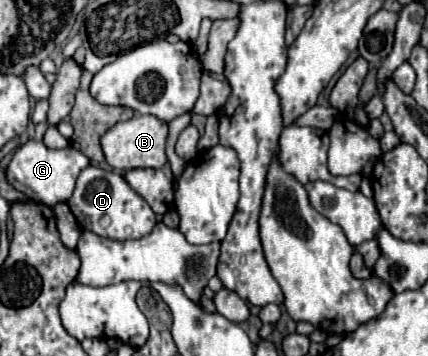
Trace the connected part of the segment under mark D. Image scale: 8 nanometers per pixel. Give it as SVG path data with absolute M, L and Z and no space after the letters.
M87 166L85 170L81 170L81 174L77 176L73 196L69 198L69 208L83 230L95 232L103 238L113 240L143 238L155 226L155 212L137 192L133 192L133 188L125 182L125 178L121 174L97 166Z

